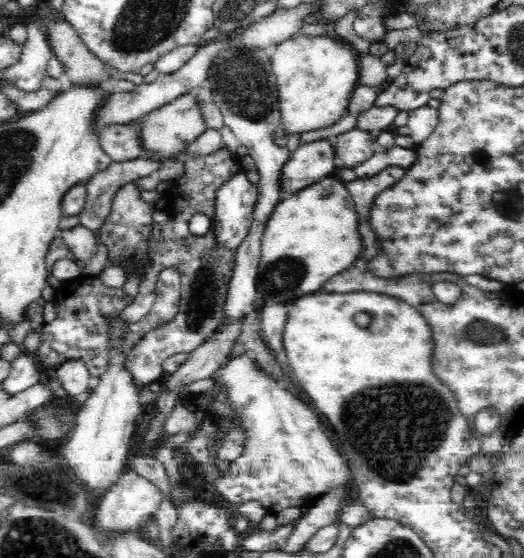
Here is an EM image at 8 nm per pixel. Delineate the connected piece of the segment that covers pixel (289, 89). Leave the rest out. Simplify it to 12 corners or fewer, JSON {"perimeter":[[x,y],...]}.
{"perimeter":[[333,36],[277,44],[281,126],[297,134],[347,115],[359,56]]}

